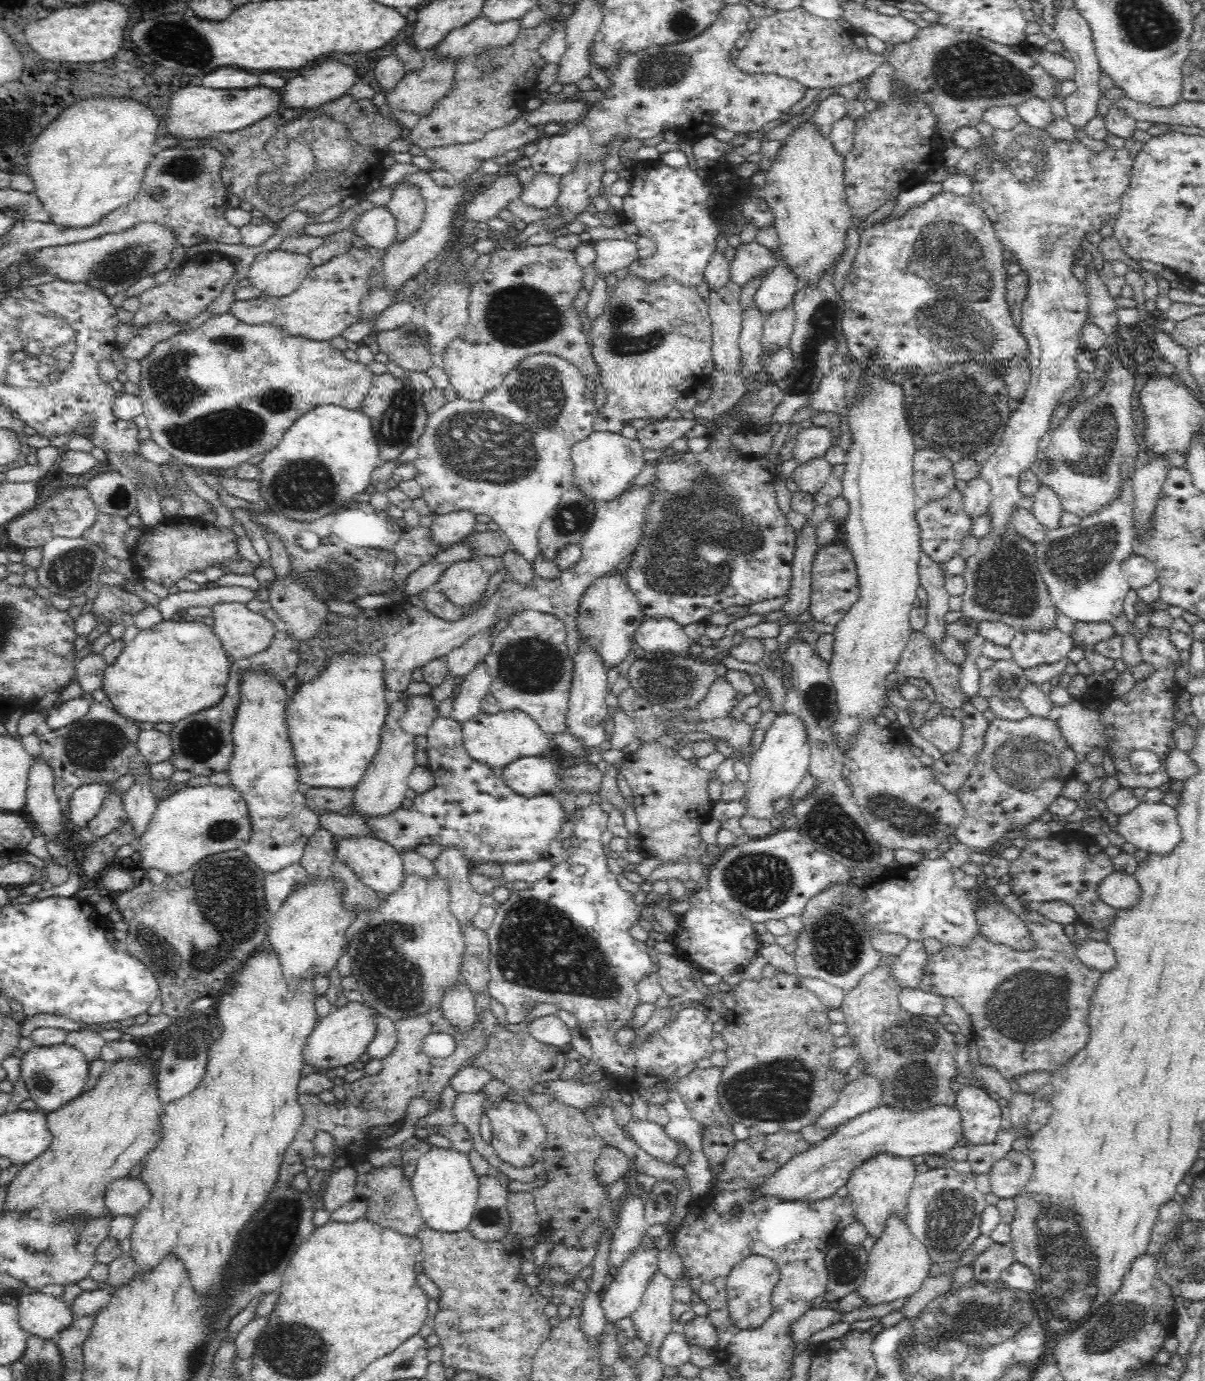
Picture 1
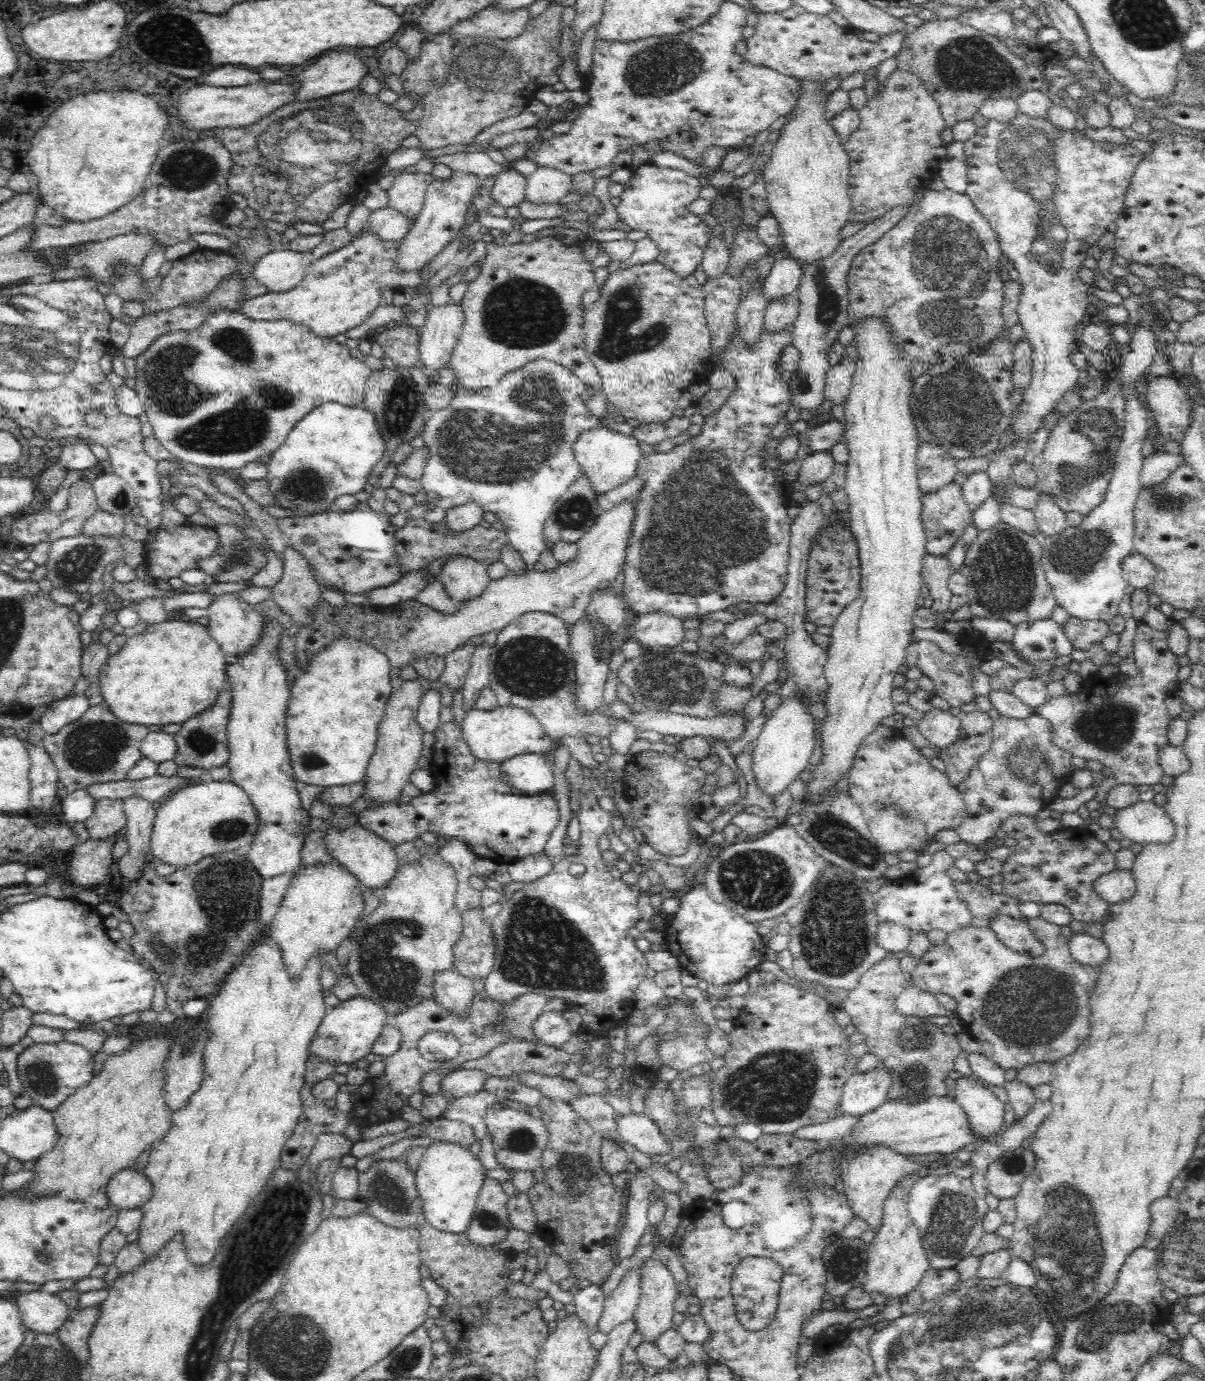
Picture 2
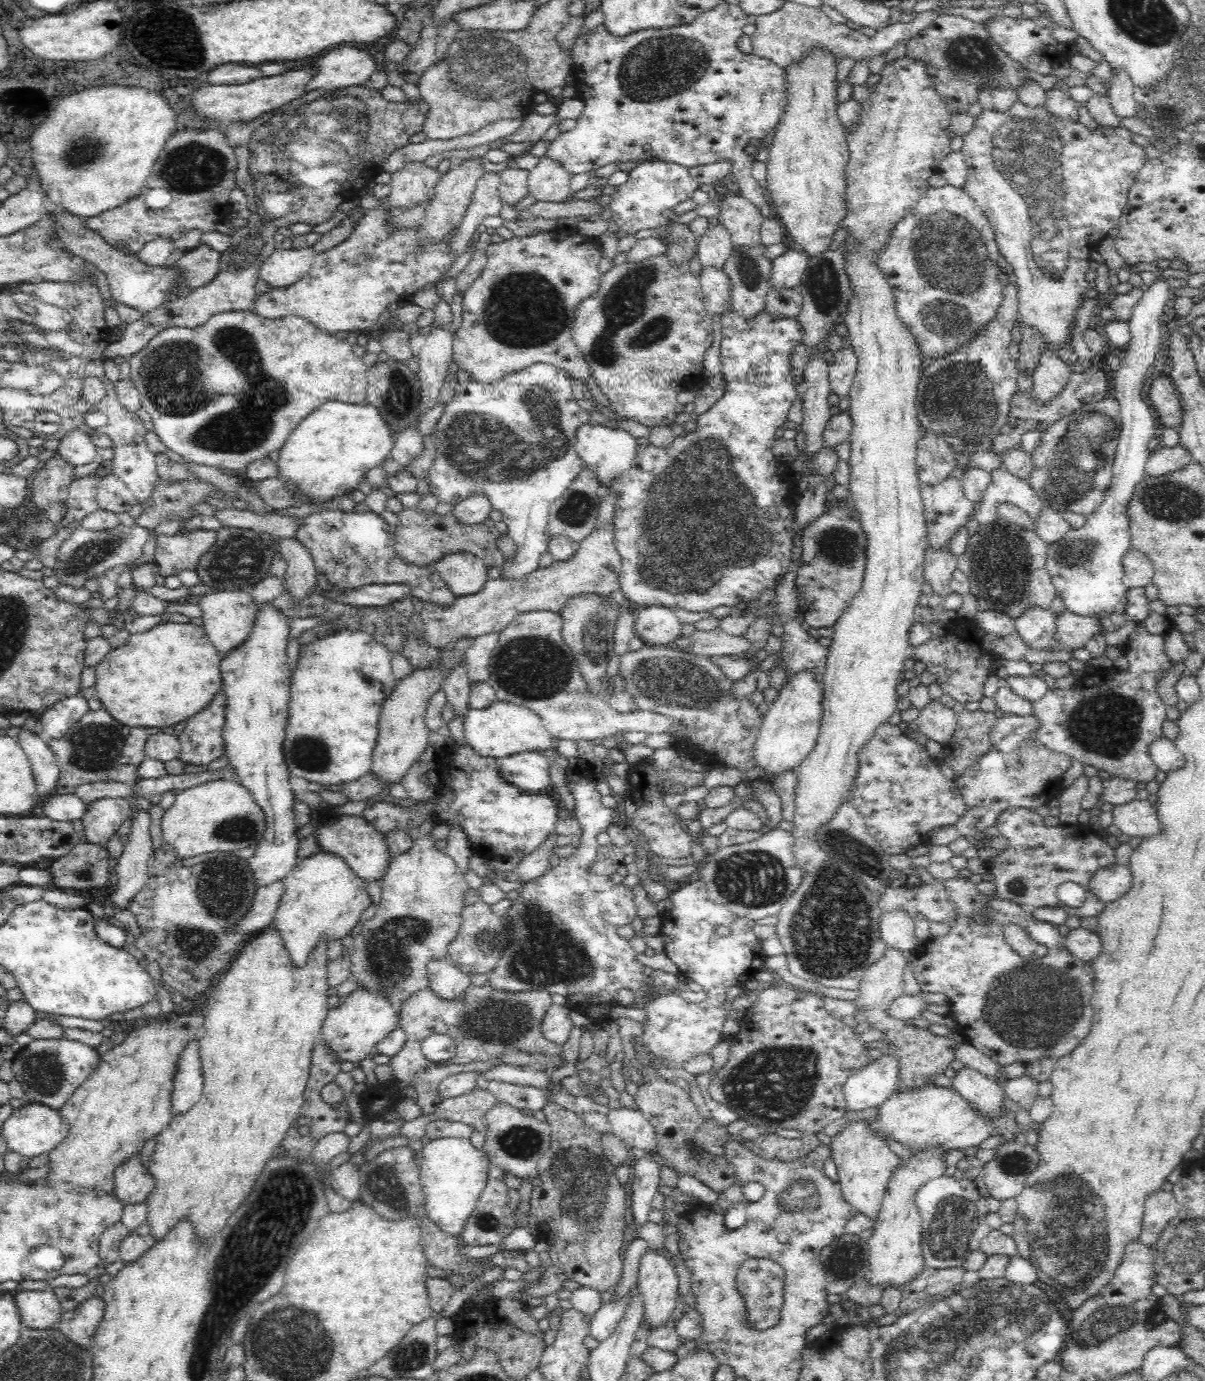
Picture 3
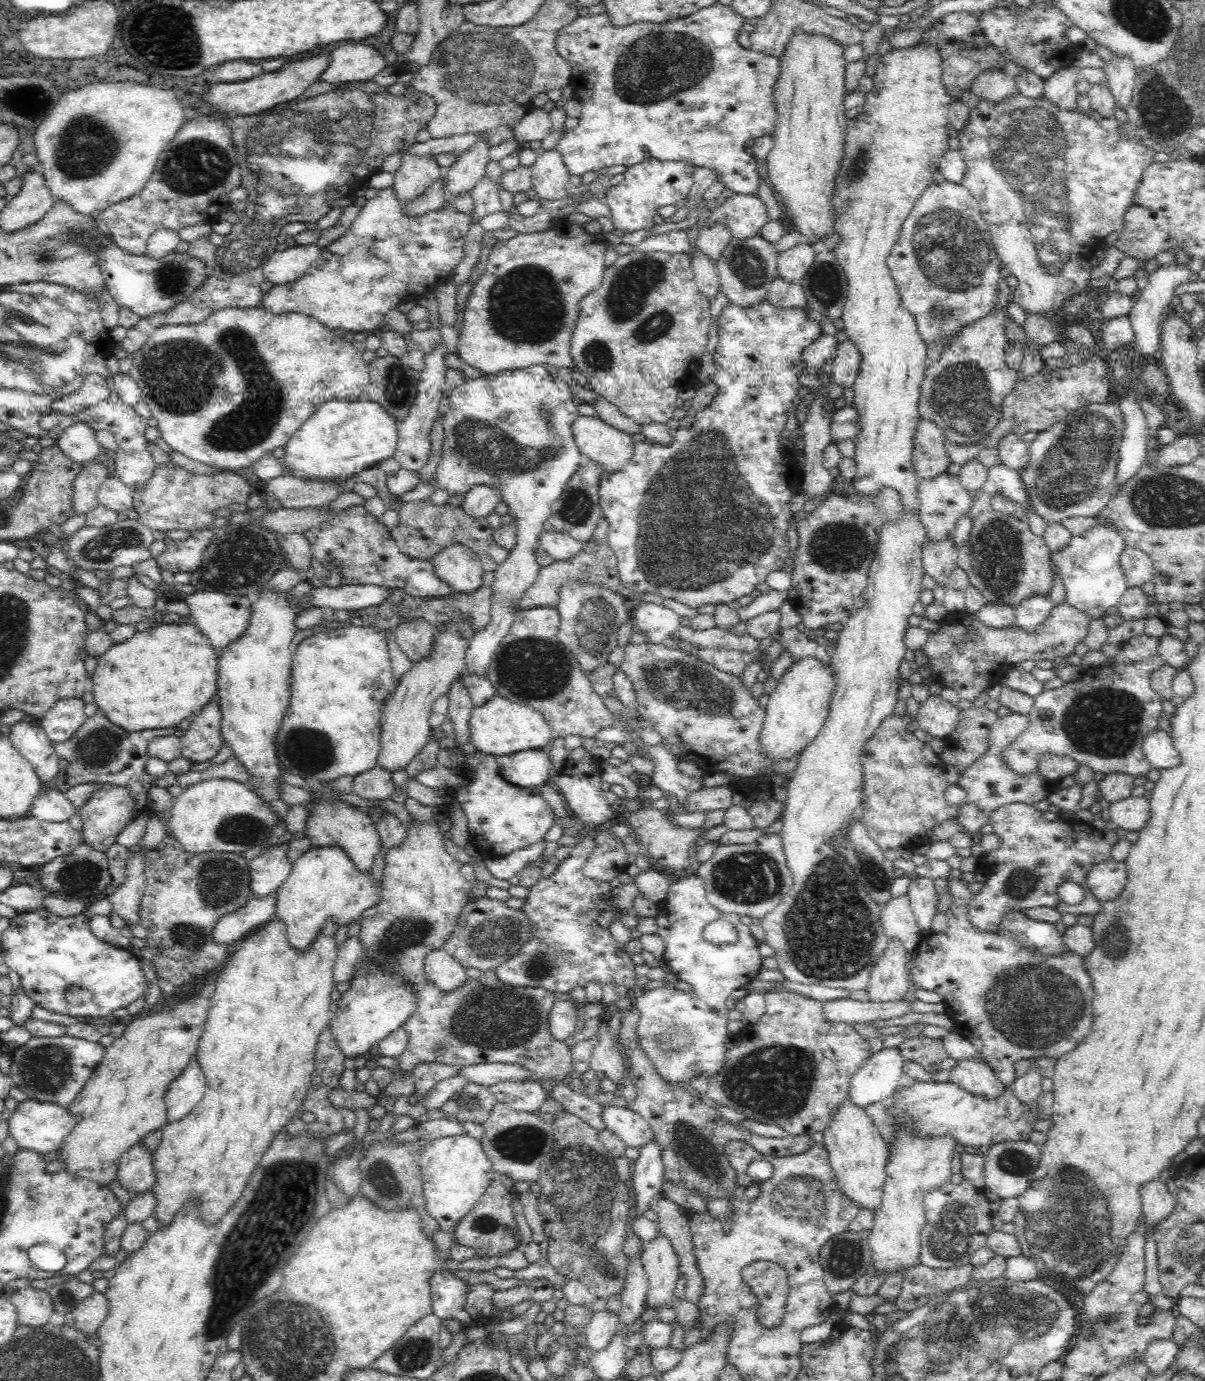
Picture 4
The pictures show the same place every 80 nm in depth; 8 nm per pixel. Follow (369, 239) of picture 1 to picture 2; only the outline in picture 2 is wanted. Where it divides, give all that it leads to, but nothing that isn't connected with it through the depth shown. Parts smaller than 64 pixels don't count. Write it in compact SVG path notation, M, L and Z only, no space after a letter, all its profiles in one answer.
M387 207L372 211L365 228L383 242L400 241L408 235L416 221L410 221L406 217L400 216L398 211Z

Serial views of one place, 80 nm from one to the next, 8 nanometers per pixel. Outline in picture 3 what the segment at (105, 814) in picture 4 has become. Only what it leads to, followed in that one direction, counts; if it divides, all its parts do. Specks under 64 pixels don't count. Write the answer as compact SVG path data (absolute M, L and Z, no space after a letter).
M103 797L84 808L80 816L84 829L82 841L106 849L109 840L130 816L130 804L126 798Z

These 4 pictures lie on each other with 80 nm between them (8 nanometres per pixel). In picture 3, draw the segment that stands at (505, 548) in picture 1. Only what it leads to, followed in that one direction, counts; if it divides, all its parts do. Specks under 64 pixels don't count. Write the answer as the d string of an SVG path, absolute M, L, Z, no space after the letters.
M418 507L402 509L398 515L398 524L393 527L393 539L398 554L408 564L424 566L433 564L444 554L462 552L468 550L482 559L487 569L502 567L505 563L504 553L497 547L496 538L501 531L496 527L488 527L484 523L478 524L456 524L453 511L446 514L437 513L435 508L419 511Z

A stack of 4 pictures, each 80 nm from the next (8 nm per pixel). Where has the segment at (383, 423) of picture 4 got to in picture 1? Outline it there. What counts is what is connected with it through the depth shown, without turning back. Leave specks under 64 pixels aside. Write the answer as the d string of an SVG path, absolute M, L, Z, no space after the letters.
M322 404L306 412L287 428L283 439L264 455L264 460L259 463L258 476L259 492L264 506L277 514L284 514L287 518L310 522L318 520L351 500L354 494L371 490L371 475L373 470L380 465L380 446L373 436L371 418L361 409L348 410L337 404Z

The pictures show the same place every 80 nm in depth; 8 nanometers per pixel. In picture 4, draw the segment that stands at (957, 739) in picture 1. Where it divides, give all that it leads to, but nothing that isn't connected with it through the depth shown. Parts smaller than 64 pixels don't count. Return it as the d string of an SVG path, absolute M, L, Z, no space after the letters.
M930 694L924 703L920 703L916 725L922 731L931 734L934 739L945 740L956 729L960 721L961 710L957 707L944 700L941 695Z

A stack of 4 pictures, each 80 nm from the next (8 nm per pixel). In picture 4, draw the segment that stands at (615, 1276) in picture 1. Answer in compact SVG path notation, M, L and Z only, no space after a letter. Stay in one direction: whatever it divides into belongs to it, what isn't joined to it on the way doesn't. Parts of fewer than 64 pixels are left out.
M608 1311L595 1312L586 1324L584 1336L587 1342L588 1356L603 1351L618 1332L618 1315Z

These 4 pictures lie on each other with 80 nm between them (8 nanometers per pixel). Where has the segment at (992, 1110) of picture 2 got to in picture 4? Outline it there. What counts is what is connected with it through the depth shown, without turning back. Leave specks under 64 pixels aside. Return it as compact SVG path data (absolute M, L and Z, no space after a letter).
M962 1058L950 1068L950 1082L971 1095L996 1099L1005 1090L996 1073L981 1058Z

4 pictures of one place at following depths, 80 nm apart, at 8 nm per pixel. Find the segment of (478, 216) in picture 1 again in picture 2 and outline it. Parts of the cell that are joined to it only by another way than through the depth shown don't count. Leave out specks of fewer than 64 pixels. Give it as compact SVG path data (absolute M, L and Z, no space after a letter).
M508 164L508 169L502 171L496 178L496 184L492 188L492 199L500 203L505 209L520 205L525 201L525 184L527 178L520 175L518 170Z

